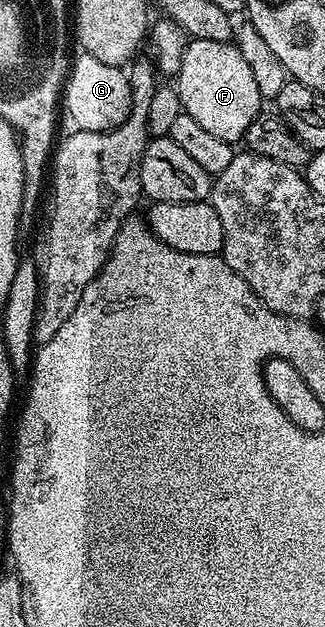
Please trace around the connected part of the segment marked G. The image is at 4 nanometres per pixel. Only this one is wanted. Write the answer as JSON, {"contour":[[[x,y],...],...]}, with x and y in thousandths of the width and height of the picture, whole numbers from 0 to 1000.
{"contour":[[[262,83],[222,96],[200,134],[188,144],[188,167],[206,172],[206,187],[234,207],[258,212],[329,212],[357,206],[403,175],[403,134],[391,131],[391,116],[369,105],[311,100],[286,88]]]}

